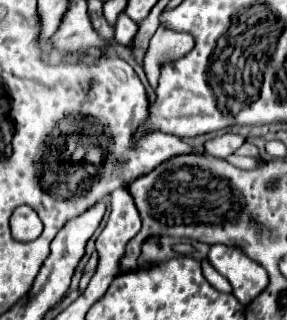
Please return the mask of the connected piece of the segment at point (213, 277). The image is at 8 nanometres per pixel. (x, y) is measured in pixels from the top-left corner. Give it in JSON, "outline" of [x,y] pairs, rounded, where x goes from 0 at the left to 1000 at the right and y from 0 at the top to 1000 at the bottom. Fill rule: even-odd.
{"outline":[[[704,813],[704,844],[711,844],[711,869],[753,900],[753,906],[767,906],[767,913],[808,913],[808,894],[794,888],[794,875],[787,869],[774,869],[732,825],[725,825],[725,813]]]}

